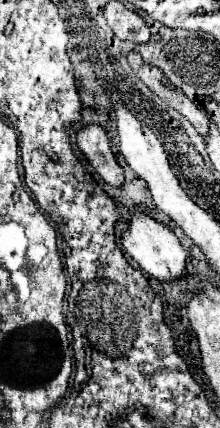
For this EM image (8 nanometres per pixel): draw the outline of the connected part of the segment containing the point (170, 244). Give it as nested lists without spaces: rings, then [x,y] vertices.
[[[136,212],[130,222],[130,228],[122,236],[122,244],[124,244],[124,250],[136,260],[136,264],[146,274],[154,276],[156,280],[172,282],[172,280],[186,276],[186,250],[182,248],[182,244],[174,232],[170,232],[166,226],[152,220],[150,216]]]

